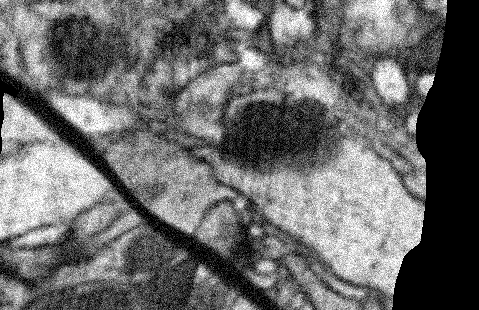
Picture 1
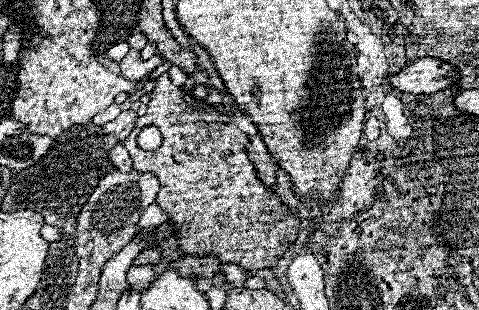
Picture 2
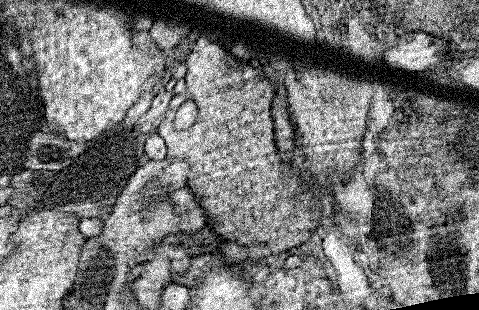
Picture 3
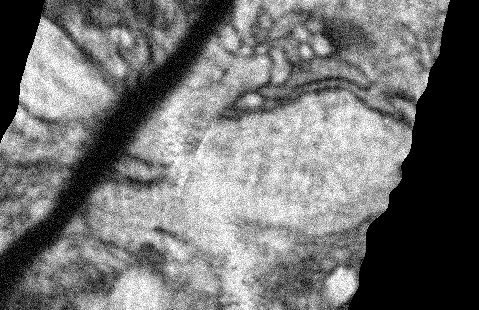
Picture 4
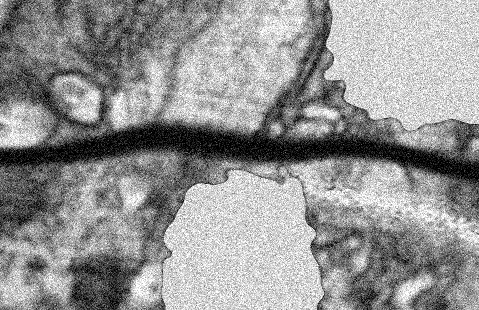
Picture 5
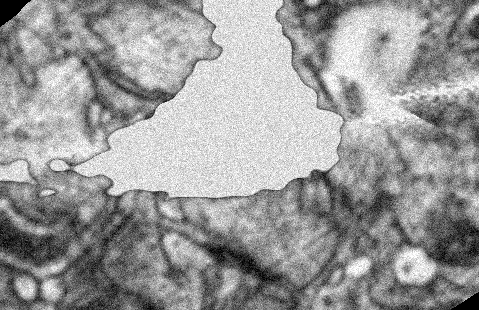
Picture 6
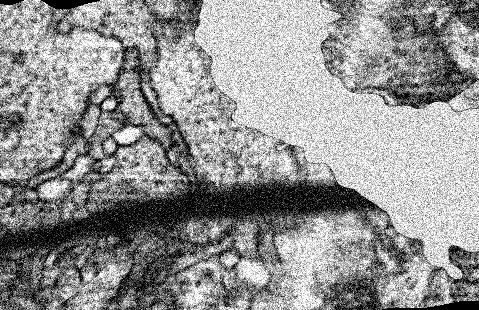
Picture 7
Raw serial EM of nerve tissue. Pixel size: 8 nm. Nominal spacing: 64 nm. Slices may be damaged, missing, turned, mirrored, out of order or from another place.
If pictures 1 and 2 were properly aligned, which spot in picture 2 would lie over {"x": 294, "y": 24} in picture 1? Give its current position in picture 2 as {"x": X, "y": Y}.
{"x": 429, "y": 76}

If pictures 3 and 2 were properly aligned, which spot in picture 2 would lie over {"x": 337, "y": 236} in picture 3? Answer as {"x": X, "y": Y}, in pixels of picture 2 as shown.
{"x": 305, "y": 264}

